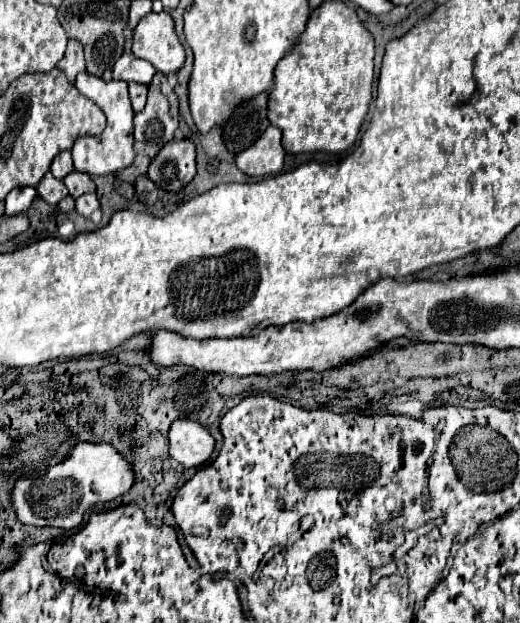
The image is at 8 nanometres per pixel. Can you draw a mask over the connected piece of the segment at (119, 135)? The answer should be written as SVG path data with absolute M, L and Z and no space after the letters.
M79 73L75 79L75 87L81 95L91 99L107 117L107 127L97 137L83 137L77 139L71 153L73 153L73 165L77 171L89 173L89 175L109 175L115 171L121 171L133 163L133 109L127 95L127 83L125 81L109 81L105 83L101 77L93 77L89 73Z

